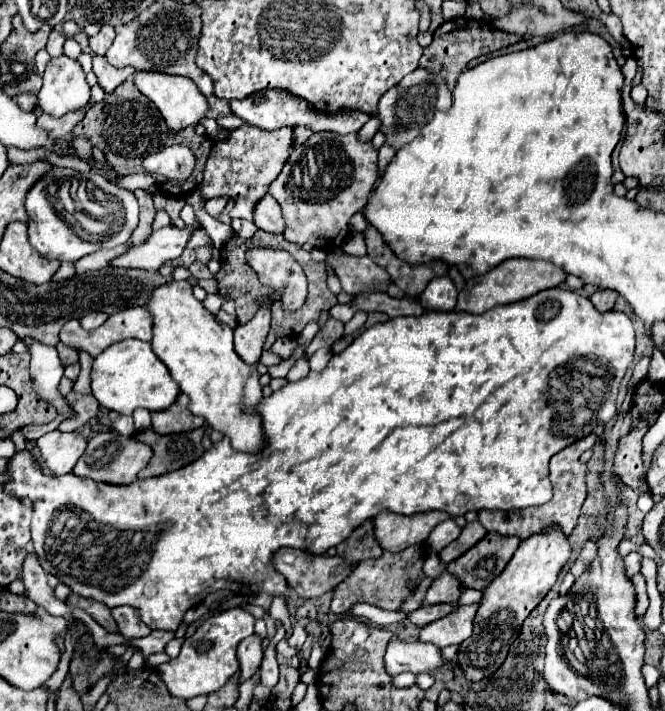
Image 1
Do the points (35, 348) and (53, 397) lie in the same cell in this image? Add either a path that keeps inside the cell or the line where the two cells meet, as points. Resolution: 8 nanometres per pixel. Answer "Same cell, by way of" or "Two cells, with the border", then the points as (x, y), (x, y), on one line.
Same cell, by way of (45, 373)

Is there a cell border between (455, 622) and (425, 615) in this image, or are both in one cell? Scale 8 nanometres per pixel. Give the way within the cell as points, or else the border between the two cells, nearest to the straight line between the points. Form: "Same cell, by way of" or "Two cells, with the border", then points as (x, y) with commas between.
Two cells, with the border (420, 627), (427, 626), (427, 624), (431, 624), (431, 622), (436, 622), (437, 620), (440, 620), (441, 618), (448, 616), (455, 608)

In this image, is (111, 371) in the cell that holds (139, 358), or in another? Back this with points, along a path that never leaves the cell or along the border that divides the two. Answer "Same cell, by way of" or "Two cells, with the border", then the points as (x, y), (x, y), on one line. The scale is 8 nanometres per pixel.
Same cell, by way of (124, 368), (111, 370)

